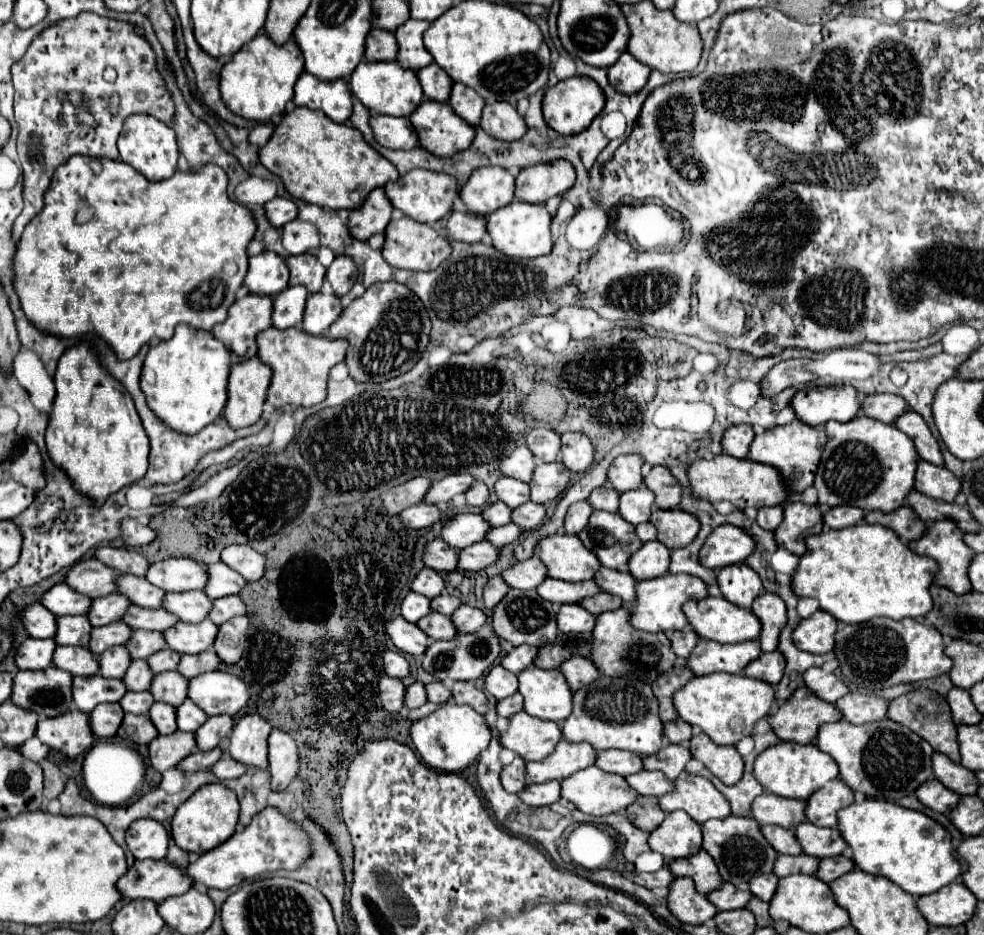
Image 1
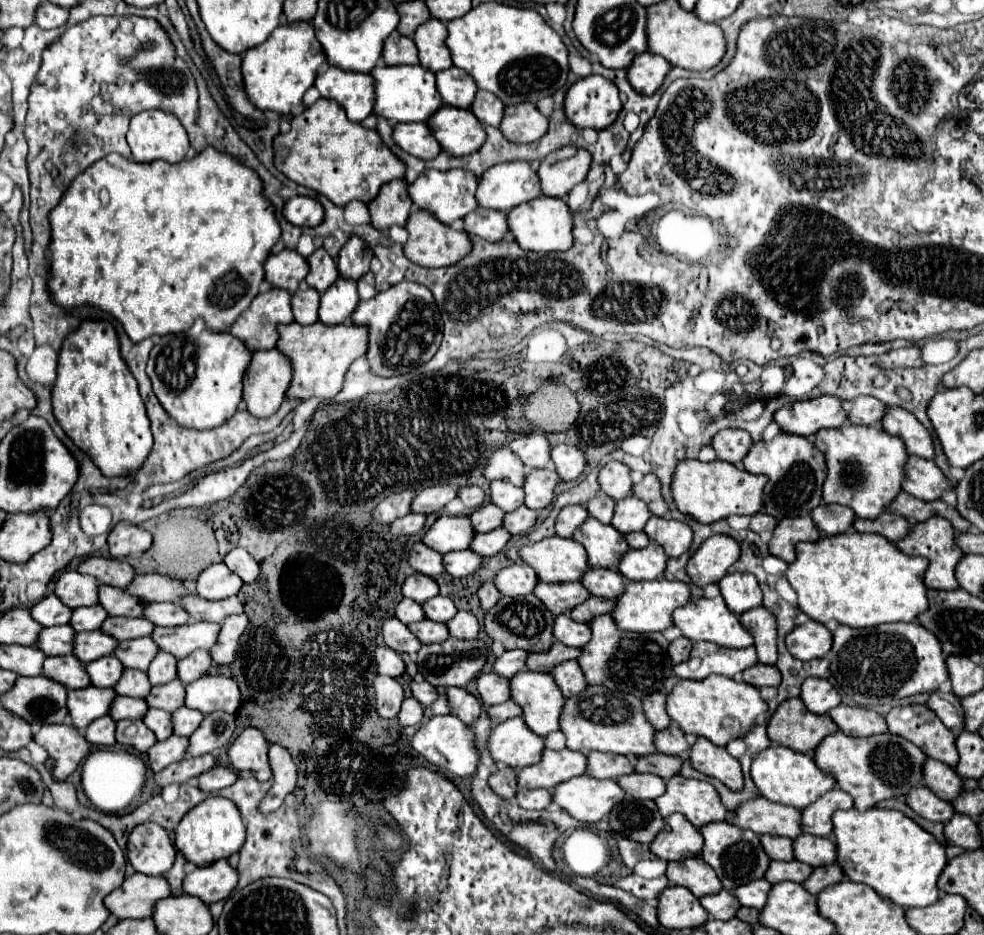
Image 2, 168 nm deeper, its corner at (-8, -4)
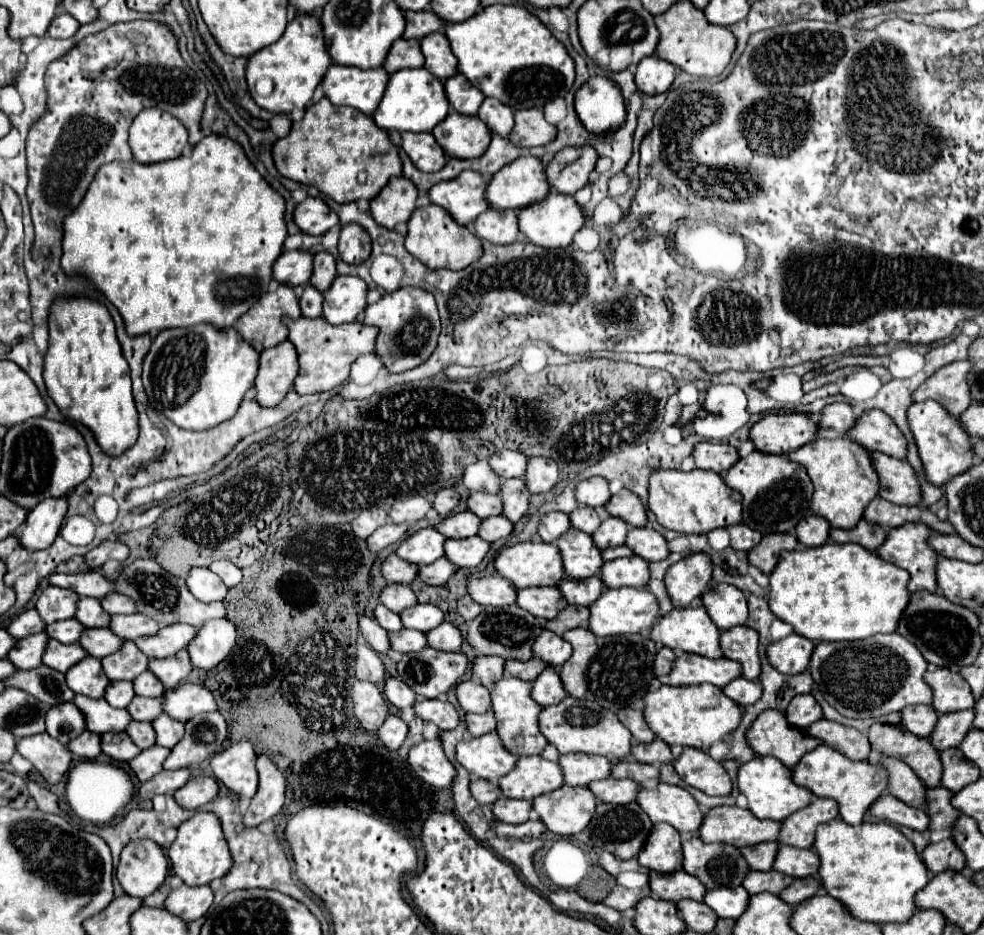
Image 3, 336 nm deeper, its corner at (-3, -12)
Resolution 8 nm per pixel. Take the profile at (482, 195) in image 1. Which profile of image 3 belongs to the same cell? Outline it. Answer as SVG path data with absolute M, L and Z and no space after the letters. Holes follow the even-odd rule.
M537 157L515 159L497 171L487 187L487 201L495 209L523 209L551 193L545 165Z

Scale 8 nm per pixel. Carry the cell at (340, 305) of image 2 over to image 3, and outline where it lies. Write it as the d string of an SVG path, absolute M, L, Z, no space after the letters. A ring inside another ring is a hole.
M339 275L325 293L323 317L331 325L357 321L367 307L367 283L361 277Z

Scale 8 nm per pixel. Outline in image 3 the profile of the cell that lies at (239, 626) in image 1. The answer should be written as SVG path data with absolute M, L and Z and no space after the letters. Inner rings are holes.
M211 619L209 623L203 623L203 627L195 633L195 639L187 645L191 665L199 669L213 669L229 655L235 639L235 625L229 619Z

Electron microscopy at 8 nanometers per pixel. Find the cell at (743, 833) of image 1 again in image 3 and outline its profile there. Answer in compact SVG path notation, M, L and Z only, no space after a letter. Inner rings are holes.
M699 837L683 841L683 871L695 875L707 889L739 887L749 873L747 861L727 843L703 843Z

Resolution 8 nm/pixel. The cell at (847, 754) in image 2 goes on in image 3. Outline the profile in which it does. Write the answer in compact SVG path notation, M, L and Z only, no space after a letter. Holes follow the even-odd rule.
M819 745L815 751L807 753L793 767L793 779L817 797L835 799L839 805L839 817L849 825L859 825L871 803L887 789L887 773L883 767L875 767L869 761L851 761L827 745Z

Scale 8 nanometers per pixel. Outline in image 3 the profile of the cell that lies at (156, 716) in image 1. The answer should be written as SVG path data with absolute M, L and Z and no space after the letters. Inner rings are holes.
M131 721L125 731L139 749L149 749L155 745L155 731L147 721Z

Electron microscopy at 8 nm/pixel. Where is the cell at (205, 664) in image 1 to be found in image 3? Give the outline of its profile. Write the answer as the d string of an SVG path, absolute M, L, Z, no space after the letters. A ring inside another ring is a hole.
M179 651L179 655L167 657L167 659L149 659L147 669L151 669L151 673L167 687L173 689L177 687L193 669L187 651Z

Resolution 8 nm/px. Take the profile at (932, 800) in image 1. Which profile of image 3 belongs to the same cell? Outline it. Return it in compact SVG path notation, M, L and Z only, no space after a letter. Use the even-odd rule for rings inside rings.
M889 793L881 795L873 803L873 807L869 807L869 813L881 821L889 821L893 825L903 825L903 827L909 827L915 831L925 831L929 825L927 813L923 809L909 807Z

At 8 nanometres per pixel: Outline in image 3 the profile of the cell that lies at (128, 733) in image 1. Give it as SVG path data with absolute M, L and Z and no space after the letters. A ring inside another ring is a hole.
M121 731L121 733L103 733L101 751L115 761L131 761L135 755L139 755L141 749L129 739L129 735L125 735L125 731Z

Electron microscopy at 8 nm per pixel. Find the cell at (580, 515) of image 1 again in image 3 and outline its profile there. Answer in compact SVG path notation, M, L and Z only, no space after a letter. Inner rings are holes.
M547 513L539 521L539 537L547 543L553 543L559 535L563 535L571 527L567 513Z

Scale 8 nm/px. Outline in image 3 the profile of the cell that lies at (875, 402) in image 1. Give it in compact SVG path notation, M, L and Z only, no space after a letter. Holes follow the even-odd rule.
M831 403L831 405L823 407L823 411L821 411L819 429L833 429L833 431L845 435L845 431L851 429L853 423L855 423L855 413L853 413L851 405Z

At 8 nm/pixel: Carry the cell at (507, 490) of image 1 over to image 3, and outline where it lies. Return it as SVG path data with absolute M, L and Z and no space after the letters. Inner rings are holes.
M469 493L467 497L467 509L479 515L481 519L499 515L501 513L501 501L499 495L489 495L489 493Z

